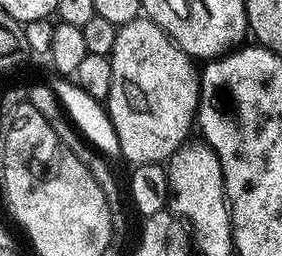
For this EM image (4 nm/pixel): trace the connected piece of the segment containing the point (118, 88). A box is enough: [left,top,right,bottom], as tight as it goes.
[104,18,200,166]

